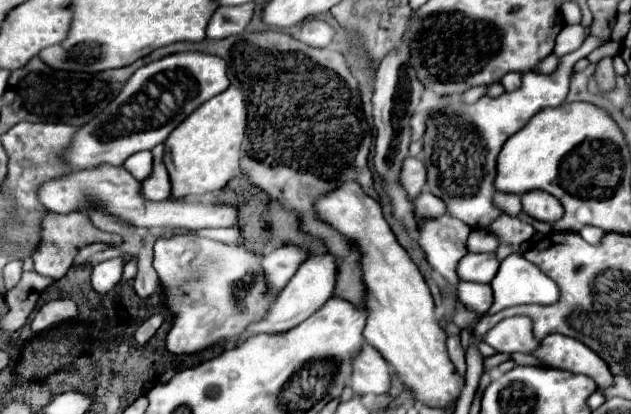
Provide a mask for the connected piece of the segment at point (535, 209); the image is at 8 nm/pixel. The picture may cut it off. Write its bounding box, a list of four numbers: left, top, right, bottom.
[522,190,564,222]

